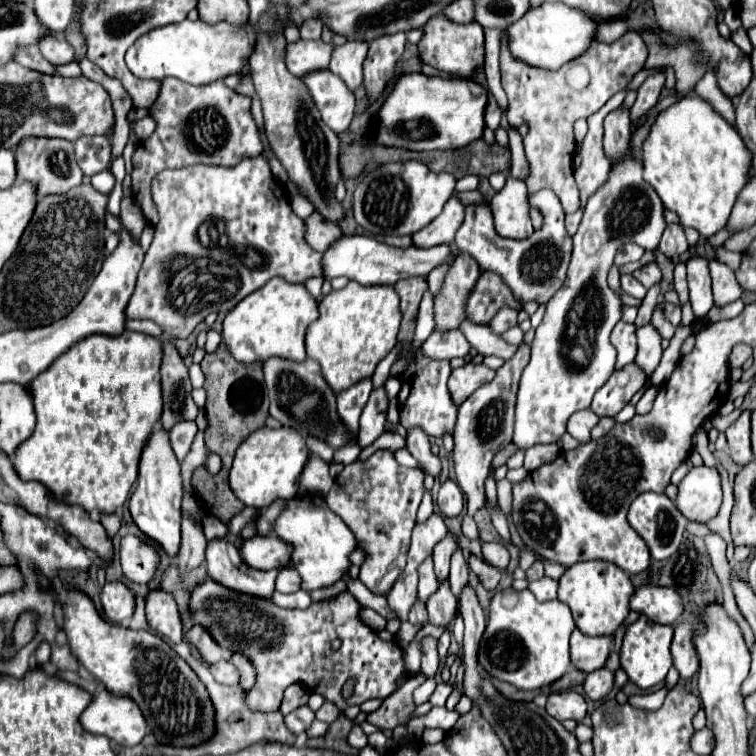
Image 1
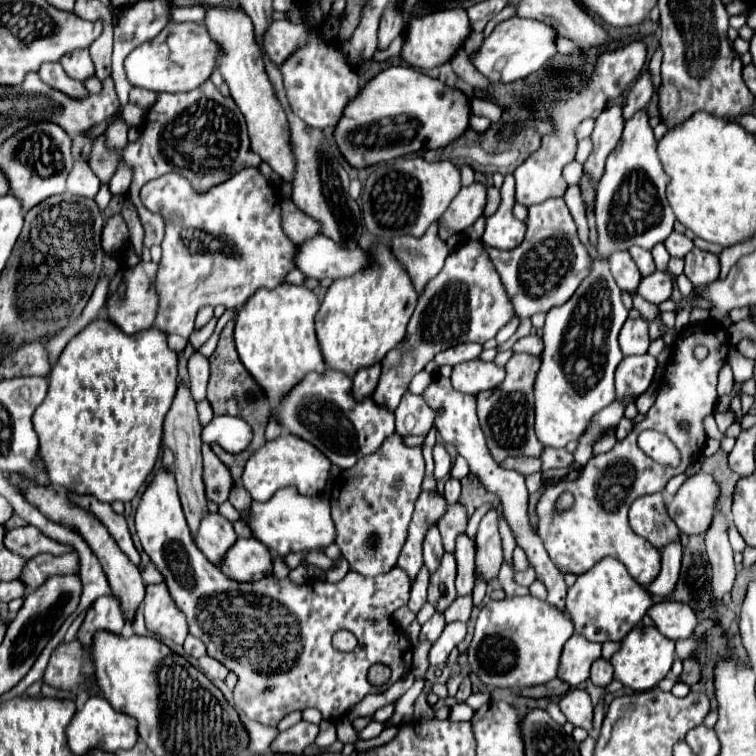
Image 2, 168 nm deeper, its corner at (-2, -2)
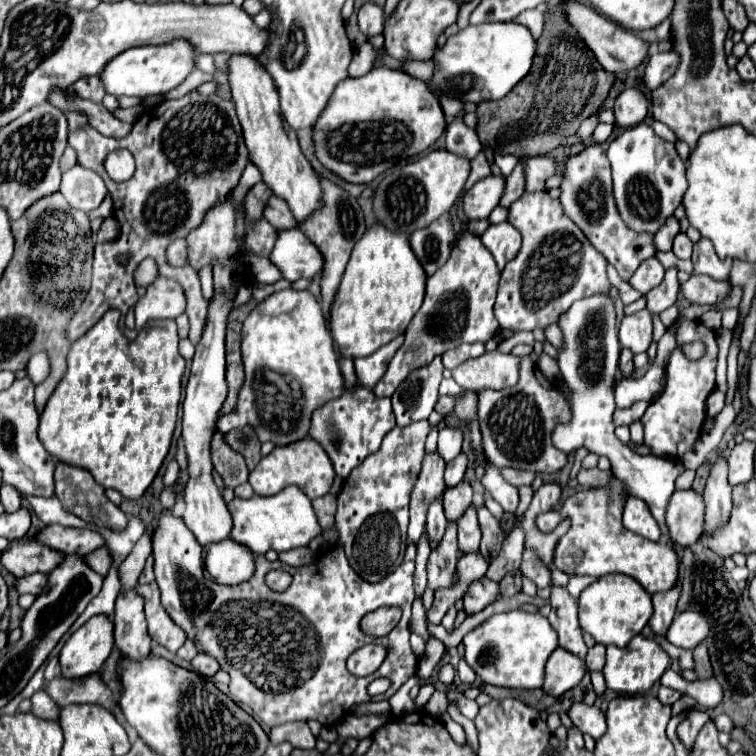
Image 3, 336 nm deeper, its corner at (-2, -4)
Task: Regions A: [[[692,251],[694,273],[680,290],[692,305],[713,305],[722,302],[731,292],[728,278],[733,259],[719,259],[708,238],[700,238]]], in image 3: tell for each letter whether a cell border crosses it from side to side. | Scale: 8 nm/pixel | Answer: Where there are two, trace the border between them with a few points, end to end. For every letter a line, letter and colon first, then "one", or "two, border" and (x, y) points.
A: two, border (693, 273), (702, 273), (717, 280), (727, 281)

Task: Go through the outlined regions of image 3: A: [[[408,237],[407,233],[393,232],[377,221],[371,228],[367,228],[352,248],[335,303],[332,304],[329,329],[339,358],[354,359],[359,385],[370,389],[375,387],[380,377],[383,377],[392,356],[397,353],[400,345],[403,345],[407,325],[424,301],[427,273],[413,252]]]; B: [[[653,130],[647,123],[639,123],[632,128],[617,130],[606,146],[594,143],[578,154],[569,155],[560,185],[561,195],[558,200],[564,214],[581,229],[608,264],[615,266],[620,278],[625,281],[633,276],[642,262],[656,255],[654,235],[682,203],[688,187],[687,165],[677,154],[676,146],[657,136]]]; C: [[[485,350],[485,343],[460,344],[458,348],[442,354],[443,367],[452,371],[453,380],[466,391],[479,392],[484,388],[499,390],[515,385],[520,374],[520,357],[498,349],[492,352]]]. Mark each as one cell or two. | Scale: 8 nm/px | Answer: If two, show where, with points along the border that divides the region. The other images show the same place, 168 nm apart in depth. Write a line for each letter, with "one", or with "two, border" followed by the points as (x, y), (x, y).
A: two, border (403, 335), (399, 334), (368, 355), (354, 359)
B: two, border (606, 146), (618, 214), (632, 230), (646, 231), (653, 235)
C: two, border (486, 351), (477, 357), (470, 357), (463, 361), (452, 371)

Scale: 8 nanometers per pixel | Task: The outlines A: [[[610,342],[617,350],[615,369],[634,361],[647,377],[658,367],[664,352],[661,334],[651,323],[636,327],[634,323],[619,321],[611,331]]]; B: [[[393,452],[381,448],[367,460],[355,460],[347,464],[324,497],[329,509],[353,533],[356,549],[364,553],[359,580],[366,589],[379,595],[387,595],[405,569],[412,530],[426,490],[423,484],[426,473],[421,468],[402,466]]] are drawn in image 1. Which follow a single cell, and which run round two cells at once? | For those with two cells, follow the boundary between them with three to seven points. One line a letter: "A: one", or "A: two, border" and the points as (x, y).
A: two, border (636, 327), (637, 349), (634, 360)
B: one

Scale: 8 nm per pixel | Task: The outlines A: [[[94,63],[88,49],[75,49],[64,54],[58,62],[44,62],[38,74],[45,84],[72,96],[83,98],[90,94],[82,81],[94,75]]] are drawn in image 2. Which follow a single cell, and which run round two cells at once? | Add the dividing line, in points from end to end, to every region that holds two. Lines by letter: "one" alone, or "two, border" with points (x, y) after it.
A: two, border (59, 61), (60, 66), (68, 75), (81, 81)

